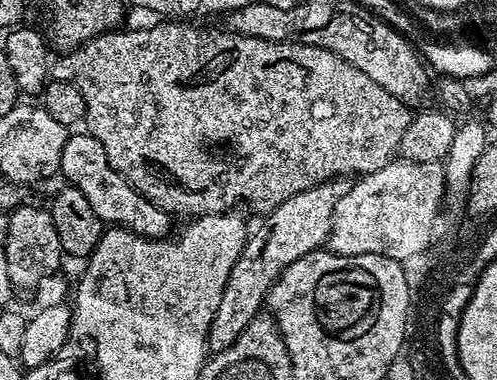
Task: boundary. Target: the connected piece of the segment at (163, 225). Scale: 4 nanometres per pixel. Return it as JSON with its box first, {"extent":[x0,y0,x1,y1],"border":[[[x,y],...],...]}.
{"extent":[61,130,173,240],"border":[[[83,130],[76,134],[68,135],[65,150],[61,150],[61,176],[64,176],[70,187],[81,190],[93,206],[97,218],[103,220],[104,225],[126,228],[129,232],[136,232],[139,236],[146,236],[148,240],[158,240],[168,235],[173,217],[165,210],[159,209],[145,199],[133,188],[129,181],[122,176],[109,162],[105,154],[105,146],[97,142],[97,138],[90,131]]]}

